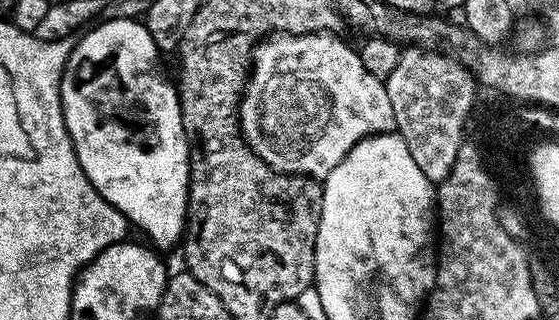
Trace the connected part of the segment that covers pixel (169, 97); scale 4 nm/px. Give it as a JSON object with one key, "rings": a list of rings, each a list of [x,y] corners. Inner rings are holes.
{"rings":[[[138,18],[99,21],[78,36],[61,81],[65,125],[85,177],[89,177],[97,193],[117,208],[132,228],[140,227],[156,248],[171,247],[174,243],[176,246],[182,240],[191,180],[189,145],[181,121],[181,96],[176,84],[159,72],[159,58],[159,46],[149,37],[146,22]]]}

